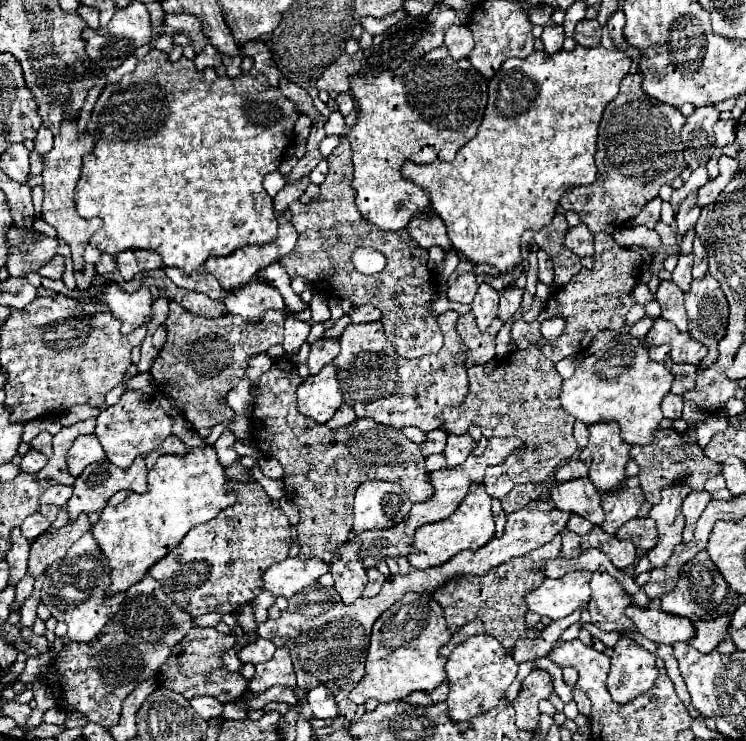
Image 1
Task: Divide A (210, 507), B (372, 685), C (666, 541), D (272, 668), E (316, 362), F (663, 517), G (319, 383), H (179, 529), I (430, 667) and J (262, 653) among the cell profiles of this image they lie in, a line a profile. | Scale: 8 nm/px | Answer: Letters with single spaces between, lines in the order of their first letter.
A H
B I
C F
D
E
G
J

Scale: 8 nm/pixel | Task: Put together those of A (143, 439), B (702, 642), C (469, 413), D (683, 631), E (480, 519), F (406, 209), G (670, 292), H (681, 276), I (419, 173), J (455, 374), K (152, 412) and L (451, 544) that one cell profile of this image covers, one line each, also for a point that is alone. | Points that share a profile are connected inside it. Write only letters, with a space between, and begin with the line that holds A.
A K
B
C
D
E L
F
G
H
I
J

